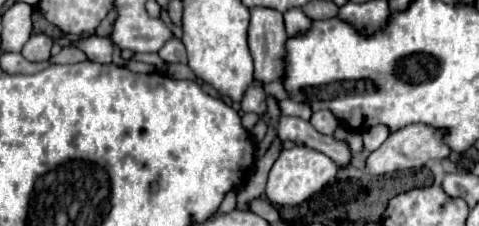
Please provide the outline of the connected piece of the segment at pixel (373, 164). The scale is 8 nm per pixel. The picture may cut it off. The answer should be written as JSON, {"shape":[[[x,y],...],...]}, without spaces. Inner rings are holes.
{"shape":[[[409,124],[401,130],[395,130],[389,134],[389,138],[381,144],[379,150],[375,150],[369,160],[367,160],[367,172],[373,176],[383,176],[387,172],[395,172],[401,168],[421,168],[427,164],[427,160],[435,160],[435,158],[447,158],[451,154],[449,146],[443,142],[445,138],[445,130],[441,128],[433,128],[427,124]]]}

